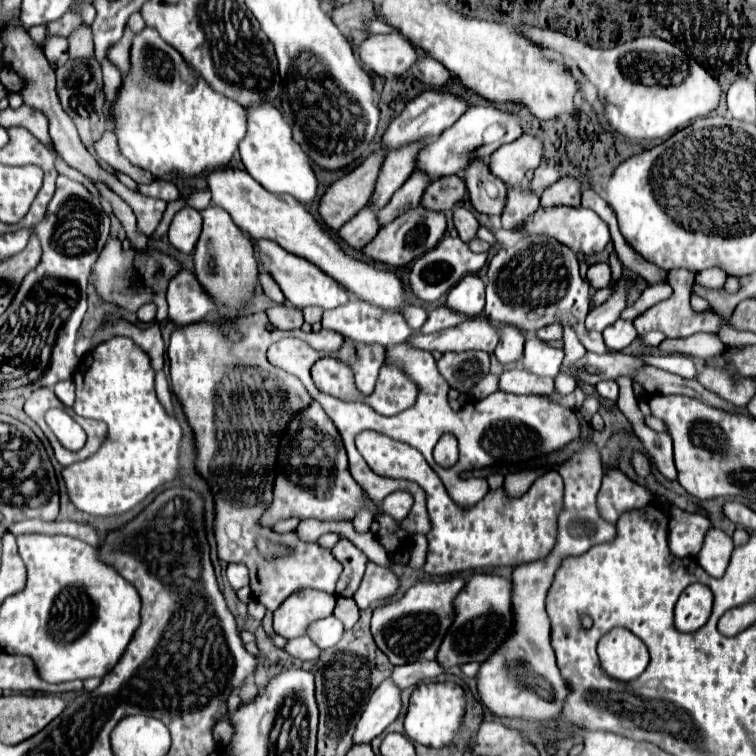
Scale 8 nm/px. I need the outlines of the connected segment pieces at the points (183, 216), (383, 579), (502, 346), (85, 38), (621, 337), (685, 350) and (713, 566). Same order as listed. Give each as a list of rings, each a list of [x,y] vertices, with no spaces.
[[[184,206],[180,212],[174,214],[170,230],[168,230],[168,238],[176,250],[190,254],[198,242],[200,232],[202,232],[200,212],[196,208]]]
[[[368,562],[366,572],[364,572],[364,580],[362,580],[354,600],[356,600],[358,608],[364,610],[370,604],[374,604],[376,600],[390,598],[396,590],[398,590],[398,578],[390,570]]]
[[[498,326],[500,332],[500,342],[494,350],[496,358],[502,364],[514,364],[522,358],[524,352],[524,336],[520,334],[520,330],[516,326]]]
[[[84,24],[68,36],[68,42],[70,42],[70,58],[82,58],[82,56],[92,56],[94,54],[92,30]]]
[[[616,320],[614,324],[610,324],[606,330],[604,330],[604,342],[610,350],[624,350],[626,346],[630,346],[634,340],[638,338],[638,332],[634,328],[634,324],[630,320]]]
[[[696,334],[690,338],[680,340],[664,340],[660,344],[660,350],[666,354],[686,354],[700,360],[710,360],[712,356],[718,356],[724,352],[724,344],[716,334]]]
[[[712,526],[704,536],[704,544],[698,552],[700,558],[696,556],[696,560],[700,560],[700,566],[706,570],[708,576],[722,578],[728,568],[732,550],[734,550],[732,538],[726,532],[722,532],[720,528]]]

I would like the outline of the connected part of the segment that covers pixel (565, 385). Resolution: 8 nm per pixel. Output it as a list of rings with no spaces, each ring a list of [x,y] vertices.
[[[558,374],[556,376],[556,390],[560,394],[570,394],[574,388],[576,388],[576,380],[574,378],[570,378],[566,374]]]

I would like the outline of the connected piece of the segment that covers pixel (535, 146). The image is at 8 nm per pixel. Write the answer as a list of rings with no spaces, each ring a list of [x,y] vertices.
[[[522,134],[518,140],[498,148],[488,162],[490,172],[504,184],[518,188],[522,186],[524,174],[536,168],[542,160],[542,142],[534,136]]]

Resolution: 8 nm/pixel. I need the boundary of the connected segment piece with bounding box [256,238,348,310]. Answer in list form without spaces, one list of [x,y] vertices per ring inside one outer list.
[[[266,238],[256,240],[256,248],[258,248],[258,260],[260,260],[262,268],[274,278],[274,282],[280,286],[284,296],[294,306],[296,304],[316,304],[322,310],[330,310],[330,308],[336,308],[336,306],[348,302],[348,292],[334,278],[330,278],[326,272],[316,268],[306,258],[294,256],[292,252],[286,252],[280,244],[266,240]]]

